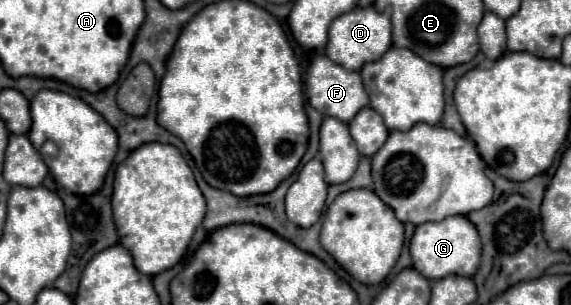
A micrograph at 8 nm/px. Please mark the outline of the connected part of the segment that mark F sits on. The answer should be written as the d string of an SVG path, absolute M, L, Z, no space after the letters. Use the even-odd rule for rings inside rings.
M316 55L314 61L310 63L310 69L306 73L306 81L304 81L304 89L306 89L306 97L308 103L320 111L322 115L328 117L336 117L344 123L348 123L364 105L368 105L368 93L364 91L362 85L362 77L358 71L346 71L342 65L336 65L334 61L330 61L326 55Z

